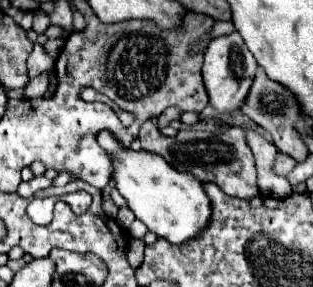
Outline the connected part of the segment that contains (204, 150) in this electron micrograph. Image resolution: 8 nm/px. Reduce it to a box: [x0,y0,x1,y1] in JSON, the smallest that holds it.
[139,120,261,200]

